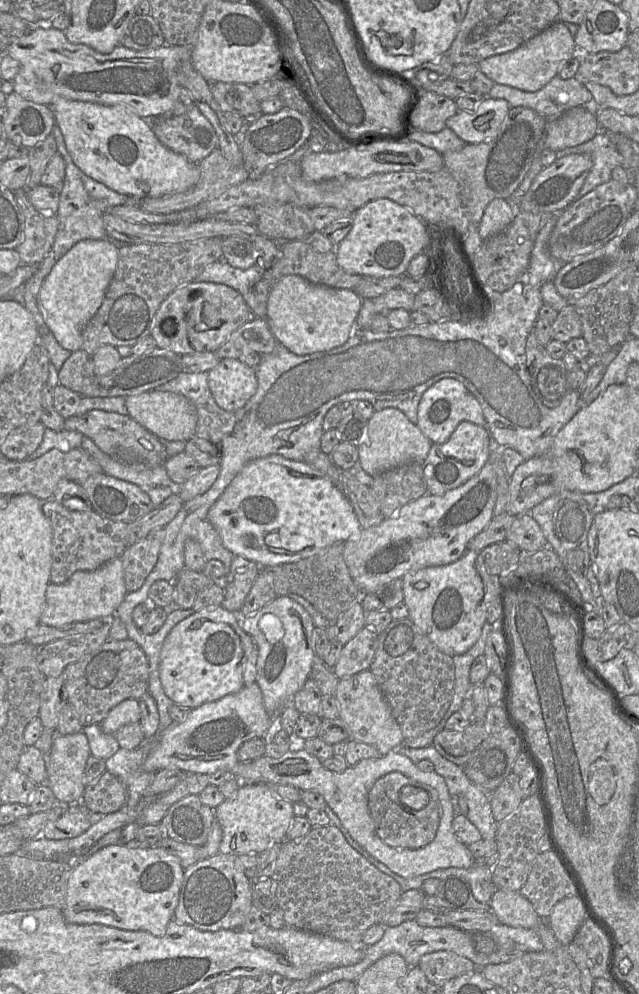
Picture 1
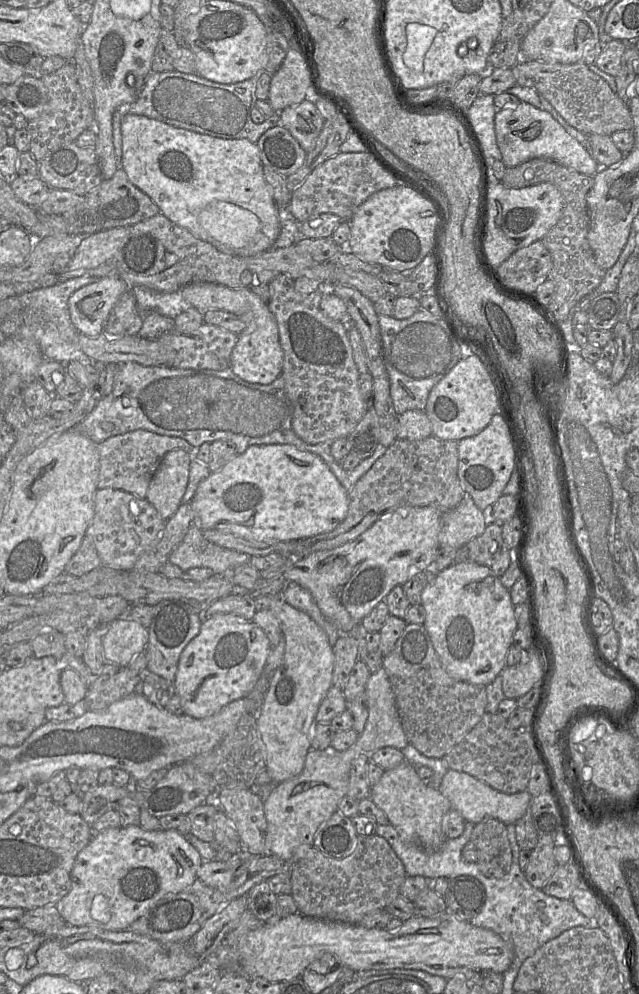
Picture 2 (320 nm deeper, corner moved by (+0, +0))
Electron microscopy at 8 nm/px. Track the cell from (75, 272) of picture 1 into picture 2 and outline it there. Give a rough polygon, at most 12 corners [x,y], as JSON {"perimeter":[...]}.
{"perimeter":[[106,276],[74,292],[77,331],[98,337],[127,290]]}

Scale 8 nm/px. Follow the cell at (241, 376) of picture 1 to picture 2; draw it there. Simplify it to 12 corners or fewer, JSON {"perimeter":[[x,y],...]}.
{"perimeter":[[210,282],[181,288],[201,312],[237,314],[246,323],[230,367],[271,384],[282,374],[277,322],[249,288]]}

